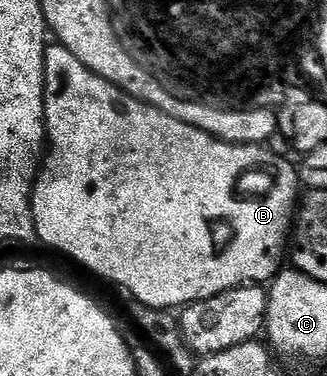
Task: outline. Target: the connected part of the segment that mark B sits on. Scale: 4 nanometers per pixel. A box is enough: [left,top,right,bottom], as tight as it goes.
[32,43,300,310]

